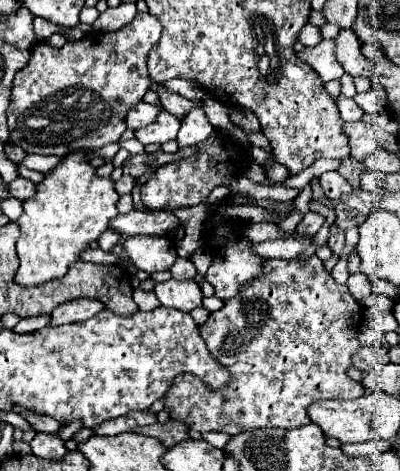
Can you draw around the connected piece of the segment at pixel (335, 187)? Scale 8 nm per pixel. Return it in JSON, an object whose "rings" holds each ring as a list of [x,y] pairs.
{"rings":[[[329,171],[329,173],[321,175],[319,179],[321,179],[321,187],[323,187],[325,195],[333,201],[341,201],[341,197],[345,197],[353,191],[353,187],[337,171]]]}

